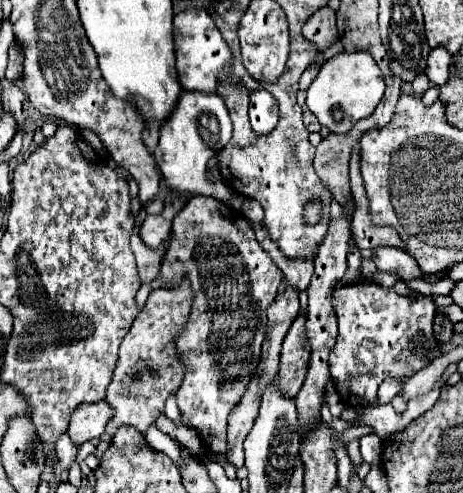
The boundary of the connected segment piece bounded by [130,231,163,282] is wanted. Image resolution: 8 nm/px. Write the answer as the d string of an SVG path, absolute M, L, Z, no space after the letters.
M133 231L130 237L130 247L137 260L137 272L141 282L153 282L157 278L159 266L161 266L161 256L163 252L151 250L141 242L138 231Z

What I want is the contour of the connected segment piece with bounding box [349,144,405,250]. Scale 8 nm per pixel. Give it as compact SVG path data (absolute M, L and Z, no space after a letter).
M359 144L353 150L351 162L349 162L349 176L351 176L351 188L353 196L357 198L357 212L351 220L351 236L355 240L355 246L359 250L363 248L377 248L377 246L399 246L405 248L399 234L389 226L373 226L367 214L367 194L363 188L363 180L359 174Z

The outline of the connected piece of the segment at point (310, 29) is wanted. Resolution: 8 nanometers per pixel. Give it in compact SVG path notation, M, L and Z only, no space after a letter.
M329 6L319 8L305 24L303 24L303 36L315 44L319 50L325 50L329 44L333 44L339 34L335 26L335 12Z

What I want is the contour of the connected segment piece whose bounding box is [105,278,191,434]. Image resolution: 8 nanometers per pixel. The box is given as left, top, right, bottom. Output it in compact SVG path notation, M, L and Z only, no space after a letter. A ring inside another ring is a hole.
M187 278L177 288L169 290L159 288L149 294L145 308L139 312L131 330L121 342L119 362L105 394L109 404L113 404L115 408L113 420L109 420L107 424L109 434L115 434L121 424L135 426L141 434L145 434L147 426L153 424L153 420L157 418L157 412L163 412L167 396L177 392L177 388L181 386L183 368L181 362L177 360L173 338L183 328L189 316L189 308L191 308L191 288ZM129 370L133 370L133 374L129 374Z

